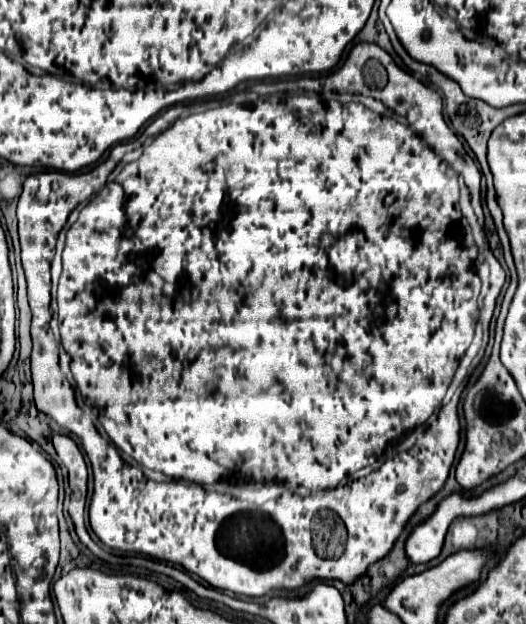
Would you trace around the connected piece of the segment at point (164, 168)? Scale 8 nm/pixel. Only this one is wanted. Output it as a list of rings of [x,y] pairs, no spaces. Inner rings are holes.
[[[361,42],[361,43],[357,43],[357,45],[355,45],[355,47],[353,47],[353,49],[351,49],[351,53],[349,53],[349,57],[347,57],[347,61],[345,61],[345,63],[343,63],[343,65],[341,65],[341,67],[339,67],[339,69],[337,69],[337,71],[341,71],[341,69],[343,69],[343,71],[347,71],[347,73],[341,73],[341,75],[335,75],[335,73],[331,73],[331,75],[329,75],[329,77],[323,77],[323,83],[321,83],[321,87],[323,87],[323,89],[327,89],[327,87],[329,87],[329,90],[326,90],[326,91],[321,91],[321,89],[320,89],[320,90],[319,90],[319,91],[313,91],[313,85],[311,85],[311,83],[309,83],[309,81],[311,81],[311,79],[303,79],[303,81],[285,81],[285,83],[257,83],[257,85],[253,85],[253,87],[251,87],[251,89],[247,89],[247,90],[244,90],[244,91],[236,91],[236,92],[234,92],[234,93],[232,93],[232,95],[229,95],[229,96],[227,96],[227,97],[224,97],[224,98],[209,98],[209,99],[202,99],[202,100],[194,100],[194,101],[191,101],[191,102],[189,102],[189,103],[185,103],[185,104],[176,104],[176,105],[173,105],[173,106],[171,106],[171,107],[169,107],[169,108],[168,108],[168,109],[166,109],[166,110],[165,110],[165,111],[164,111],[164,112],[162,112],[162,113],[161,113],[161,114],[159,114],[159,115],[158,115],[158,116],[157,116],[157,117],[156,117],[156,118],[155,118],[155,119],[154,119],[154,120],[153,120],[153,121],[152,121],[152,122],[151,122],[151,123],[150,123],[150,124],[149,124],[149,125],[148,125],[148,127],[147,127],[147,129],[146,129],[146,130],[145,130],[145,132],[144,132],[144,133],[143,133],[143,134],[142,134],[142,135],[141,135],[141,136],[140,136],[140,137],[139,137],[139,138],[137,138],[137,139],[135,139],[135,141],[137,141],[137,145],[138,145],[138,146],[140,146],[140,145],[142,145],[142,144],[143,144],[143,143],[144,143],[144,141],[145,141],[145,140],[146,140],[146,139],[147,139],[147,138],[148,138],[148,137],[150,137],[150,136],[153,136],[153,143],[151,143],[151,145],[147,145],[147,147],[145,147],[145,151],[143,151],[143,148],[142,148],[142,147],[139,147],[139,148],[137,148],[137,149],[135,149],[135,150],[133,150],[133,151],[131,151],[131,152],[128,152],[128,153],[126,153],[126,154],[125,154],[125,156],[124,156],[124,157],[123,157],[123,159],[122,159],[122,161],[121,161],[121,162],[120,162],[120,163],[119,163],[119,165],[120,165],[120,164],[122,164],[122,165],[125,165],[125,167],[123,167],[123,169],[121,169],[121,173],[119,173],[119,175],[117,175],[117,177],[113,177],[113,176],[112,176],[112,175],[110,175],[110,176],[109,176],[109,173],[111,173],[111,171],[113,171],[113,169],[115,169],[115,165],[113,165],[113,155],[111,155],[111,159],[109,159],[109,161],[105,161],[105,163],[101,163],[101,165],[97,165],[97,167],[95,167],[95,169],[91,169],[91,171],[87,171],[87,173],[89,173],[89,175],[87,175],[87,173],[59,173],[59,171],[45,171],[45,173],[37,173],[37,175],[31,175],[31,177],[27,177],[27,179],[25,179],[25,185],[23,185],[23,189],[22,189],[22,193],[21,193],[21,197],[19,197],[19,205],[17,205],[17,219],[19,219],[19,241],[21,241],[21,261],[22,261],[22,266],[23,266],[23,269],[25,269],[25,277],[26,277],[26,282],[27,282],[27,293],[29,293],[29,305],[31,305],[31,313],[33,313],[33,323],[31,323],[31,337],[33,337],[33,353],[31,353],[31,373],[33,373],[33,387],[35,387],[35,405],[37,405],[37,409],[39,409],[39,411],[41,411],[41,413],[45,413],[45,415],[49,415],[49,417],[51,417],[51,419],[55,419],[55,421],[57,421],[57,423],[59,423],[59,425],[61,425],[61,427],[63,427],[63,429],[67,429],[67,431],[69,431],[69,433],[73,433],[73,435],[77,435],[77,437],[79,437],[79,441],[81,441],[81,445],[83,445],[83,449],[85,449],[85,453],[87,453],[87,457],[89,457],[89,461],[91,461],[91,467],[93,467],[93,479],[95,479],[95,489],[93,489],[93,497],[91,497],[91,505],[89,505],[89,523],[91,523],[91,529],[93,529],[93,531],[95,531],[95,535],[97,535],[97,537],[99,537],[99,539],[101,539],[101,541],[103,541],[103,543],[105,543],[105,545],[107,545],[107,547],[111,547],[111,549],[115,549],[115,551],[125,551],[125,553],[141,553],[141,555],[149,555],[149,557],[153,557],[153,559],[161,559],[161,561],[167,561],[167,563],[173,563],[173,565],[181,565],[181,567],[183,567],[183,569],[185,569],[185,571],[189,571],[189,573],[193,573],[193,575],[197,575],[197,577],[199,577],[199,579],[203,579],[203,581],[205,581],[205,583],[209,583],[209,585],[211,585],[211,587],[215,587],[215,589],[221,589],[221,591],[231,591],[231,593],[235,593],[235,595],[245,595],[245,597],[265,597],[265,595],[271,595],[271,593],[273,593],[273,591],[281,591],[281,589],[285,589],[285,591],[291,591],[291,589],[299,589],[299,587],[303,587],[303,585],[305,585],[305,583],[311,583],[311,581],[333,581],[333,579],[337,579],[337,581],[341,581],[341,583],[343,583],[343,585],[353,585],[353,583],[355,583],[355,581],[357,581],[357,579],[361,579],[361,577],[363,577],[363,575],[365,575],[365,573],[367,573],[367,569],[369,569],[369,567],[371,567],[371,565],[373,565],[373,563],[377,563],[377,561],[379,561],[379,559],[383,559],[383,557],[387,557],[387,555],[389,555],[389,553],[391,553],[391,549],[393,549],[393,545],[395,545],[395,541],[397,541],[397,539],[399,539],[399,535],[401,535],[401,531],[403,531],[403,529],[405,529],[405,525],[407,525],[407,521],[409,521],[409,519],[411,519],[411,515],[413,515],[413,513],[415,513],[415,511],[417,511],[417,509],[419,509],[419,505],[423,505],[423,503],[427,503],[427,501],[429,501],[429,499],[431,499],[431,497],[433,497],[433,495],[435,495],[435,493],[437,493],[437,491],[441,491],[441,489],[443,489],[443,485],[445,485],[445,481],[447,481],[447,475],[449,475],[449,469],[451,469],[451,465],[453,465],[453,461],[455,461],[455,453],[457,453],[457,447],[459,447],[459,439],[461,439],[461,425],[459,425],[459,415],[457,415],[457,407],[459,407],[459,403],[460,403],[460,401],[461,401],[461,398],[462,398],[462,395],[461,395],[461,394],[462,394],[462,393],[463,393],[463,391],[464,391],[464,389],[465,389],[465,385],[466,385],[466,384],[463,384],[463,383],[464,383],[464,381],[466,381],[466,379],[467,379],[467,377],[468,377],[468,375],[470,375],[470,374],[471,374],[471,373],[472,373],[472,371],[473,371],[473,370],[474,370],[474,369],[475,369],[475,367],[476,367],[476,366],[477,366],[477,365],[478,365],[478,364],[479,364],[479,363],[480,363],[480,361],[481,361],[481,359],[482,359],[482,357],[483,357],[483,355],[484,355],[484,351],[485,351],[485,348],[486,348],[486,345],[487,345],[487,343],[488,343],[488,339],[489,339],[489,321],[491,321],[491,319],[492,319],[492,316],[493,316],[493,313],[494,313],[494,310],[495,310],[495,307],[496,307],[496,300],[497,300],[497,298],[498,298],[498,296],[499,296],[499,294],[500,294],[500,292],[501,292],[501,289],[502,289],[502,287],[503,287],[503,285],[504,285],[504,283],[505,283],[505,281],[506,281],[506,272],[505,272],[505,271],[504,271],[504,270],[503,270],[503,268],[502,268],[502,266],[501,266],[501,264],[500,264],[500,263],[499,263],[499,261],[498,261],[498,260],[497,260],[497,259],[496,259],[496,257],[495,257],[495,256],[494,256],[494,255],[493,255],[493,253],[492,253],[492,251],[491,251],[491,250],[487,250],[487,251],[486,251],[486,252],[485,252],[485,256],[486,256],[486,262],[488,262],[488,264],[489,264],[489,267],[490,267],[490,287],[489,287],[489,292],[488,292],[488,295],[487,295],[487,297],[485,297],[485,299],[484,299],[484,303],[483,303],[483,307],[482,307],[482,308],[481,308],[481,309],[480,309],[480,313],[479,313],[479,307],[477,307],[477,297],[479,297],[479,291],[481,291],[481,279],[479,279],[479,275],[477,275],[477,269],[475,269],[475,259],[477,259],[477,255],[479,255],[479,251],[477,251],[477,245],[471,245],[471,247],[469,247],[469,245],[465,245],[465,235],[463,235],[463,229],[461,229],[461,220],[462,220],[462,218],[463,218],[463,217],[464,217],[464,218],[468,218],[468,217],[470,217],[470,216],[471,216],[471,215],[472,215],[472,210],[475,210],[475,211],[477,211],[477,217],[481,217],[481,218],[482,218],[482,220],[481,220],[481,219],[480,219],[480,218],[479,218],[479,221],[481,221],[481,222],[482,222],[482,221],[483,221],[483,220],[484,220],[484,214],[483,214],[483,208],[482,208],[482,202],[481,202],[481,178],[482,178],[482,173],[481,173],[481,172],[480,172],[480,170],[479,170],[479,168],[478,168],[478,166],[477,166],[477,165],[476,165],[476,163],[475,163],[475,161],[473,161],[473,159],[471,159],[471,157],[469,157],[469,155],[467,155],[467,151],[465,151],[465,149],[463,149],[463,143],[461,143],[461,141],[459,141],[459,137],[457,137],[457,133],[453,133],[453,131],[451,131],[451,129],[449,129],[449,125],[447,125],[447,123],[445,123],[445,119],[443,119],[443,101],[441,101],[441,97],[439,97],[439,93],[437,93],[437,91],[433,91],[433,89],[431,89],[431,87],[427,87],[427,85],[423,85],[423,83],[421,83],[421,81],[417,81],[417,79],[415,79],[415,77],[413,77],[413,75],[411,75],[411,73],[407,73],[407,71],[403,71],[403,69],[399,69],[399,67],[397,67],[397,63],[395,63],[395,61],[393,61],[393,59],[391,59],[391,55],[389,55],[389,53],[387,53],[387,51],[385,51],[385,49],[381,49],[381,47],[379,47],[379,45],[375,45],[375,43],[367,43],[367,42]],[[332,91],[337,91],[337,93],[350,93],[350,94],[354,94],[354,95],[361,95],[361,96],[362,96],[362,97],[363,97],[363,101],[362,101],[362,100],[361,100],[361,101],[349,101],[349,103],[339,103],[339,101],[337,101],[337,100],[335,100],[335,99],[322,99],[322,95],[323,95],[323,94],[324,94],[324,93],[325,93],[325,92],[329,92],[329,93],[330,93],[330,92],[332,92]],[[85,199],[87,199],[87,203],[85,203],[85,207],[83,207],[83,209],[81,209],[81,211],[79,211],[79,217],[77,217],[77,221],[73,221],[73,212],[72,212],[72,213],[71,213],[71,211],[73,211],[73,209],[75,209],[75,207],[77,207],[77,205],[79,205],[79,203],[81,203],[81,201],[85,201]],[[157,353],[173,353],[173,355],[175,355],[175,359],[177,359],[177,361],[179,361],[179,365],[171,365],[171,363],[169,363],[169,365],[163,365],[163,361],[159,361],[159,357],[157,357]],[[75,383],[77,383],[77,389],[78,389],[78,391],[77,391],[77,393],[78,393],[78,394],[77,394],[77,399],[75,399],[75,389],[73,389],[73,387],[71,387],[71,384],[72,384],[72,385],[74,385],[74,384],[75,384]],[[77,401],[78,401],[78,402],[79,402],[79,403],[82,403],[82,401],[85,401],[85,406],[84,406],[84,407],[80,407],[80,406],[79,406],[79,405],[77,405]],[[429,417],[431,417],[431,422],[432,422],[432,421],[433,421],[433,420],[435,420],[435,421],[433,421],[433,423],[431,423],[431,425],[429,425],[429,427],[427,427],[427,429],[425,429],[425,428],[424,428],[424,426],[420,426],[420,427],[419,427],[419,425],[423,425],[423,423],[425,423],[425,421],[427,421],[427,419],[429,419]],[[96,418],[97,418],[97,419],[99,419],[99,423],[101,423],[101,427],[103,427],[103,429],[105,429],[105,435],[107,435],[107,437],[103,437],[103,435],[101,435],[101,433],[99,433],[99,431],[97,431],[97,427],[95,427],[95,423],[94,423],[94,422],[95,422],[95,421],[96,421]],[[395,445],[396,445],[396,448],[394,448],[394,450],[395,450],[395,449],[396,449],[396,452],[395,452],[395,454],[394,454],[394,456],[393,456],[393,457],[390,457],[390,458],[389,458],[389,457],[388,457],[388,456],[387,456],[387,450],[388,450],[388,449],[389,449],[389,448],[390,448],[390,447],[395,447]],[[121,453],[125,453],[125,455],[129,455],[129,457],[131,457],[131,459],[135,459],[135,461],[137,461],[137,465],[133,465],[133,463],[129,463],[129,461],[125,461],[125,459],[123,459],[123,455],[121,455]],[[293,485],[297,485],[297,487],[305,487],[305,489],[309,489],[309,495],[297,495],[297,493],[295,493],[295,491],[293,491]],[[321,509],[331,509],[331,511],[335,511],[335,513],[337,513],[337,515],[339,515],[339,513],[345,513],[345,521],[343,521],[343,523],[345,523],[345,525],[347,525],[347,533],[349,533],[349,539],[347,539],[347,545],[345,545],[345,551],[343,551],[343,555],[341,555],[341,557],[337,557],[337,559],[321,559],[321,557],[317,557],[317,553],[315,553],[315,549],[313,549],[313,545],[311,545],[311,521],[313,521],[313,515],[315,515],[315,513],[319,513],[319,511],[321,511]]]

